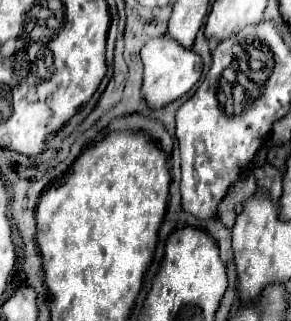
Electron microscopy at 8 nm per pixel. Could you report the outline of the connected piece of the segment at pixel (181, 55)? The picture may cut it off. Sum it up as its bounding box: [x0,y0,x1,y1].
[141,35,203,109]

